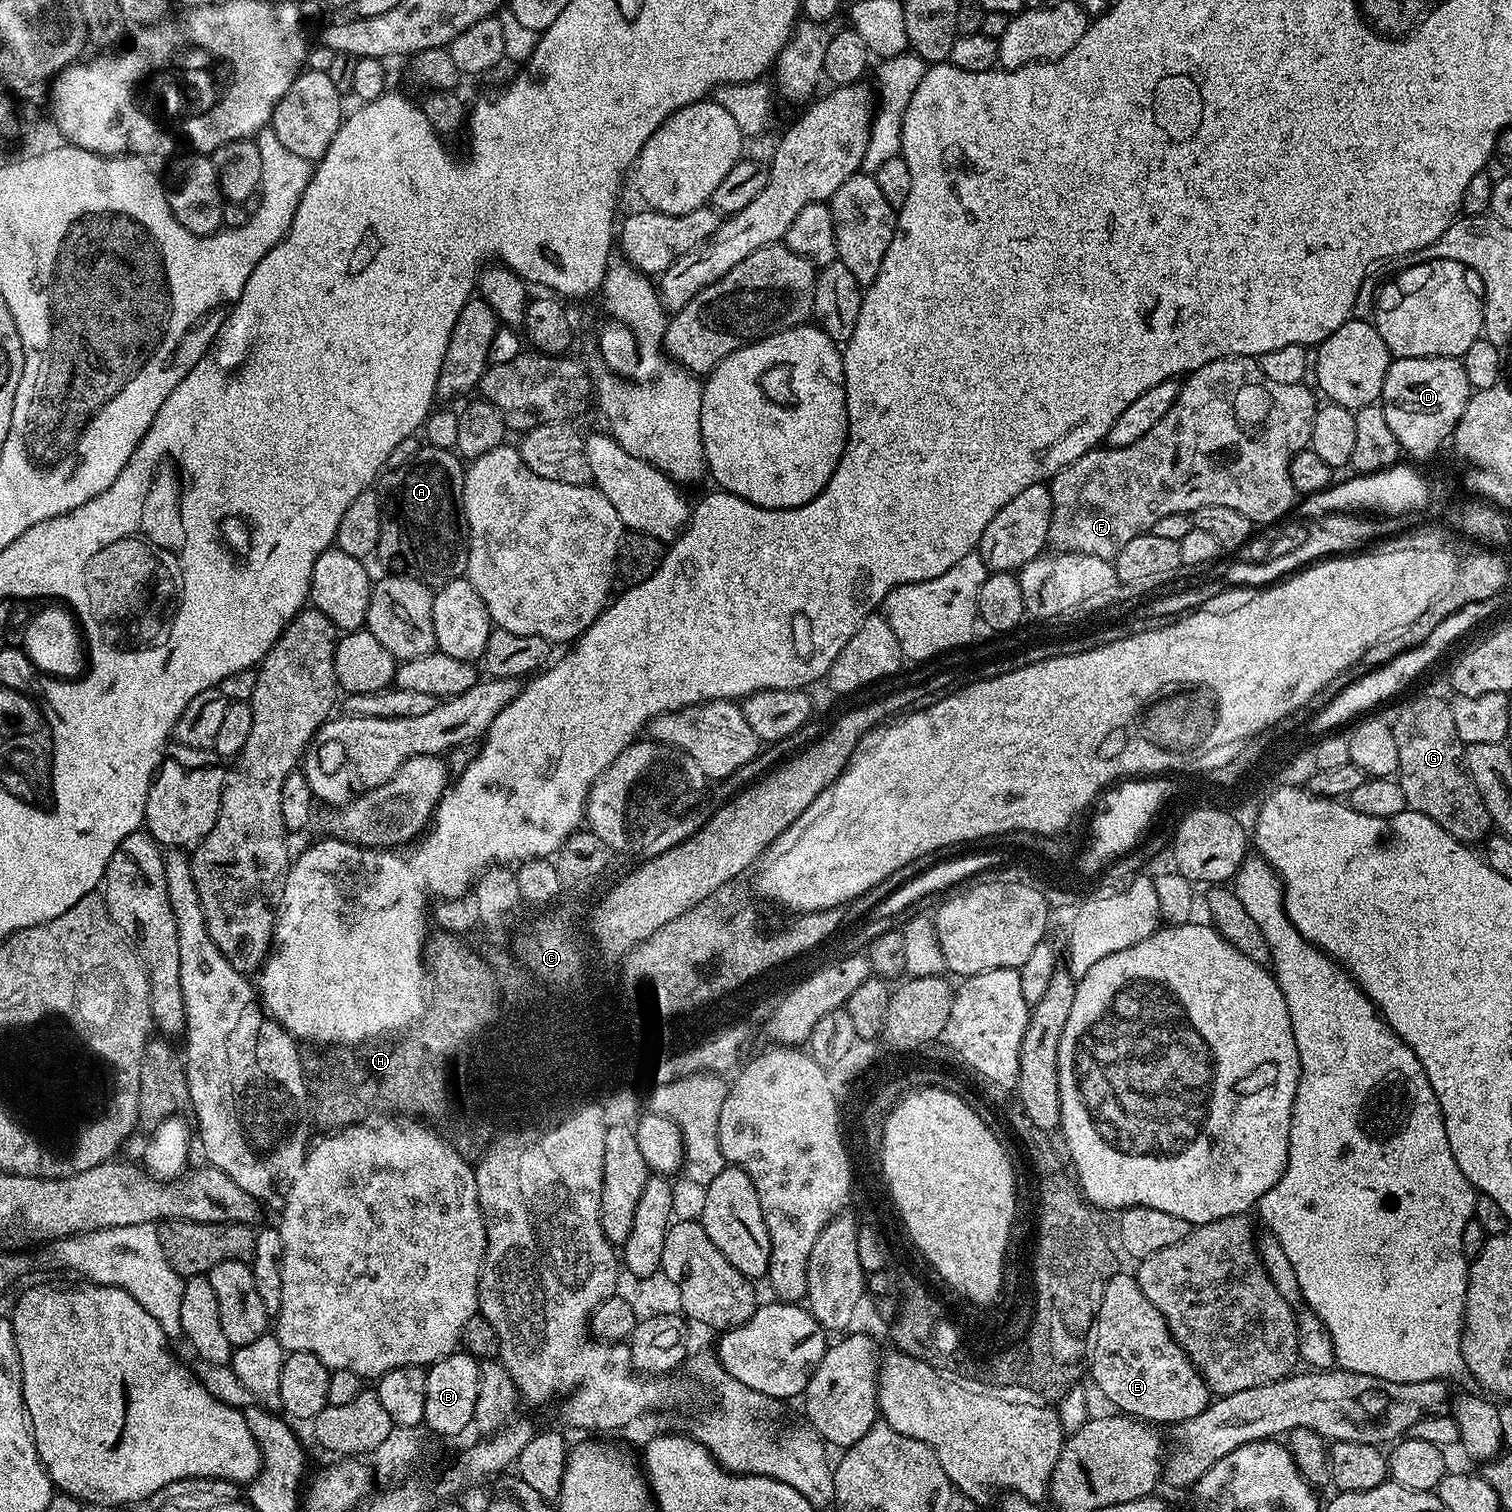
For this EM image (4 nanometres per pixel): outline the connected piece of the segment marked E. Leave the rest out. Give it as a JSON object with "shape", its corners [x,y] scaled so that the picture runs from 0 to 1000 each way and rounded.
{"shape":[[[733,843],[725,870],[725,875],[722,877],[721,910],[722,907],[722,913],[725,915],[726,919],[738,931],[736,932],[762,943],[774,943],[782,939],[792,938],[792,935],[798,933],[800,928],[799,915],[794,911],[794,907],[789,903],[782,890],[775,884],[771,872],[769,872],[769,869],[755,856],[751,843],[741,843]]]}

